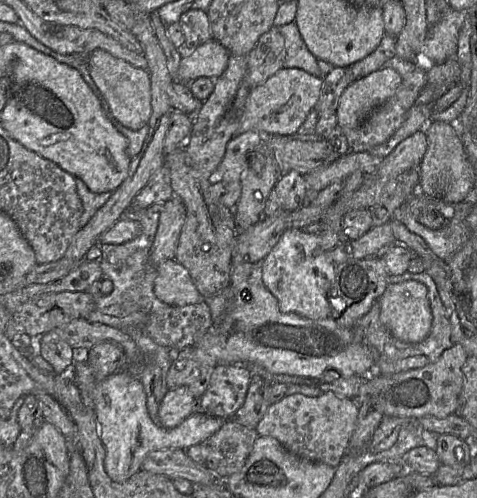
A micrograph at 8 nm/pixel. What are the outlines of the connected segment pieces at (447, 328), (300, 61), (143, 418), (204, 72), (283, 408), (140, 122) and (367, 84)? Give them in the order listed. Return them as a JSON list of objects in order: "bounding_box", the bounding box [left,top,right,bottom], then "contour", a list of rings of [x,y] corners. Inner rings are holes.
[{"bounding_box":[358,271,454,374],"contour":[[[409,271],[390,276],[388,283],[397,284],[408,280],[415,280],[424,284],[428,289],[428,299],[432,312],[432,326],[429,335],[421,342],[407,343],[395,338],[380,320],[380,305],[376,301],[367,313],[358,321],[358,326],[363,330],[364,343],[371,347],[376,354],[374,374],[397,374],[403,371],[423,368],[435,363],[440,355],[450,349],[454,342],[451,339],[451,322],[448,312],[442,302],[437,285],[433,278],[427,273],[410,273]]]},{"bounding_box":[278,22,321,76],"contour":[[[294,22],[278,27],[285,42],[285,60],[283,68],[297,68],[314,76],[321,76],[317,58],[305,44]]]},{"bounding_box":[73,361,225,482],"contour":[[[87,361],[73,362],[73,382],[78,387],[86,406],[93,407],[99,424],[100,437],[106,458],[105,469],[115,482],[124,482],[141,470],[147,455],[164,449],[187,450],[197,445],[223,425],[225,420],[202,412],[194,412],[179,426],[165,428],[156,425],[147,409],[147,396],[142,382],[123,370],[102,381],[97,381]]]},{"bounding_box":[173,39,230,85],"contour":[[[211,39],[182,58],[173,80],[188,85],[201,76],[217,79],[226,70],[229,57],[230,52],[218,41]]]},{"bounding_box":[256,391,358,468],"contour":[[[330,391],[316,397],[295,393],[271,404],[257,424],[256,431],[259,436],[275,438],[300,458],[336,468],[346,454],[358,411],[355,400],[337,396]]]},{"bounding_box":[88,49,151,130],"contour":[[[97,49],[88,57],[89,73],[107,100],[113,116],[125,127],[139,130],[149,123],[151,107],[151,78],[147,70],[137,68],[110,53]]]},{"bounding_box":[336,68,402,131],"contour":[[[382,68],[351,83],[343,92],[336,111],[342,131],[357,128],[373,109],[391,98],[402,76],[391,68]]]}]

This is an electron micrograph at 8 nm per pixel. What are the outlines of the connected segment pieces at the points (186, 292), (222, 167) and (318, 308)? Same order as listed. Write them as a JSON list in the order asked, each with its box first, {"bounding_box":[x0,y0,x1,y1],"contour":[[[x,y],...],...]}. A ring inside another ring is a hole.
[{"bounding_box":[154,259,204,306],"contour":[[[174,259],[165,260],[155,270],[154,293],[170,306],[187,306],[204,301],[189,271]]]},{"bounding_box":[215,131,263,181],"contour":[[[258,131],[235,135],[226,145],[223,159],[216,168],[215,181],[240,181],[247,168],[249,154],[262,142],[263,137]]]},{"bounding_box":[259,228,336,319],"contour":[[[289,228],[259,266],[260,278],[277,299],[283,313],[294,313],[309,319],[331,315],[330,296],[335,298],[336,265],[319,248],[319,237],[303,228]]]}]

